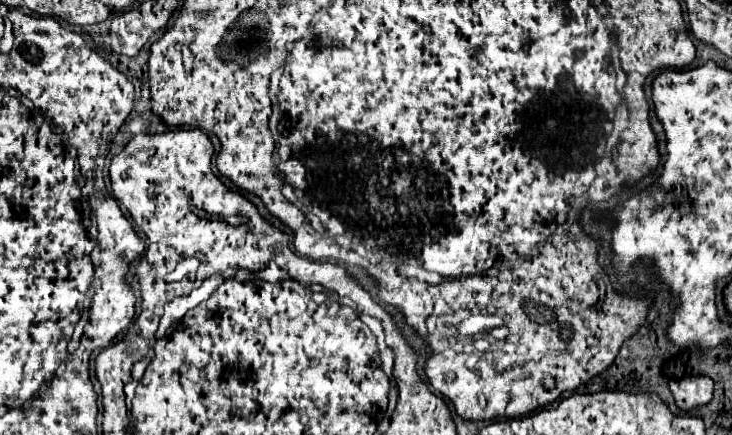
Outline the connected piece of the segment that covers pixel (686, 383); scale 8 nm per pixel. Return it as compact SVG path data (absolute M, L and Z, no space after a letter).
M687 376L683 380L671 380L669 388L681 410L691 410L713 398L713 380L709 376Z

